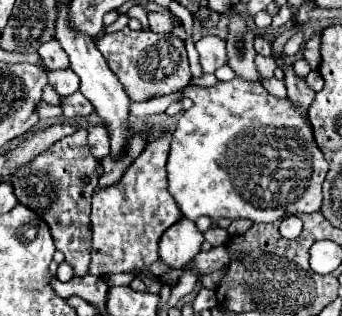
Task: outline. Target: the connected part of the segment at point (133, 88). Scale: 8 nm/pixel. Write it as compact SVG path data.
M124 27L118 33L106 33L96 41L96 47L102 51L108 67L118 75L126 93L134 101L146 101L150 95L168 95L178 89L184 89L190 81L188 55L184 41L176 35L158 35L152 31L132 31Z

